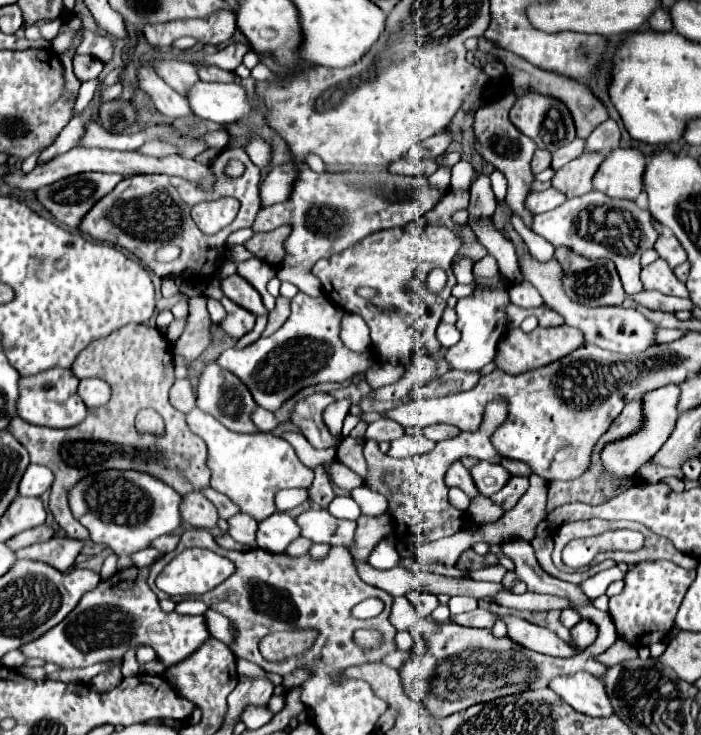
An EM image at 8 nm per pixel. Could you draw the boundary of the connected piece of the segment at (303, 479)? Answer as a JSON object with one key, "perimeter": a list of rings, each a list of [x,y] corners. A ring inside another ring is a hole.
{"perimeter":[[[194,408],[186,414],[186,424],[208,446],[210,486],[228,496],[240,508],[240,512],[250,514],[258,522],[276,512],[274,494],[278,490],[292,486],[310,486],[314,480],[314,470],[304,466],[294,448],[274,432],[236,434],[220,426],[216,418],[208,416],[200,408]]]}

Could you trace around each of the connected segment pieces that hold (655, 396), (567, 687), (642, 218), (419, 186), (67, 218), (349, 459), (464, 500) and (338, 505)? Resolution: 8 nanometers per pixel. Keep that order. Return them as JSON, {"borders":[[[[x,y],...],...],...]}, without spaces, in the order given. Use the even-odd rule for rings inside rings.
{"borders":[[[[664,386],[660,390],[652,390],[644,396],[644,428],[636,434],[636,436],[630,436],[628,440],[620,440],[616,444],[608,444],[604,446],[602,450],[602,462],[604,462],[604,468],[606,472],[610,472],[612,476],[616,478],[626,478],[626,476],[634,476],[636,470],[648,462],[658,450],[660,446],[668,440],[668,436],[672,434],[672,428],[676,426],[676,400],[680,396],[680,388],[678,386]]],[[[574,672],[574,674],[556,676],[550,680],[548,688],[552,688],[576,712],[582,712],[588,716],[614,714],[612,706],[608,704],[604,686],[590,672]]],[[[592,190],[580,198],[566,200],[558,208],[536,214],[532,218],[530,230],[542,238],[546,238],[554,248],[566,246],[574,254],[584,256],[588,260],[606,258],[612,260],[616,266],[616,272],[620,276],[622,288],[626,294],[636,294],[642,290],[640,284],[640,256],[644,250],[652,248],[658,240],[658,232],[652,226],[650,212],[636,206],[632,200],[618,200],[610,198],[598,190]],[[590,206],[608,206],[608,208],[590,208]]],[[[300,164],[288,200],[262,208],[252,230],[270,232],[280,226],[290,226],[290,234],[284,240],[286,256],[276,276],[282,282],[292,282],[308,296],[322,296],[322,284],[312,274],[312,266],[320,258],[338,254],[372,232],[410,224],[414,218],[430,212],[444,196],[446,190],[432,186],[426,176],[400,176],[388,170],[314,172],[308,164]]],[[[104,172],[78,174],[78,176],[72,176],[72,178],[58,180],[50,186],[38,188],[36,200],[52,214],[52,218],[56,218],[58,222],[62,222],[68,228],[76,228],[80,224],[82,216],[88,212],[88,208],[92,208],[92,204],[96,204],[96,200],[106,196],[122,178],[124,178],[124,174],[104,174]]],[[[344,438],[336,450],[336,458],[344,462],[350,470],[360,474],[362,478],[366,476],[366,460],[362,454],[362,438]]],[[[448,488],[448,496],[450,496],[452,506],[456,506],[456,508],[460,508],[460,510],[468,510],[470,500],[468,500],[468,496],[466,496],[460,488]]],[[[336,496],[328,508],[332,516],[344,518],[344,520],[358,520],[360,518],[360,506],[350,496]]]]}

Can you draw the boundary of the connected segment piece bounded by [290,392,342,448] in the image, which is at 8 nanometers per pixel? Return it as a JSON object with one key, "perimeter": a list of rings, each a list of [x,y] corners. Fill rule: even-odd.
{"perimeter":[[[314,392],[314,394],[302,398],[300,402],[296,402],[296,406],[290,414],[290,422],[300,428],[300,432],[306,436],[306,440],[314,448],[334,448],[338,442],[336,438],[342,438],[342,434],[332,436],[330,430],[322,422],[322,410],[332,402],[334,402],[334,398],[330,394]]]}

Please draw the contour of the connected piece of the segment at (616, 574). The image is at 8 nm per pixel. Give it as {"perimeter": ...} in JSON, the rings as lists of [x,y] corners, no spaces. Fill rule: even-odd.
{"perimeter":[[[614,566],[614,568],[610,568],[610,570],[598,572],[596,576],[588,578],[588,580],[582,582],[580,586],[582,586],[584,594],[586,594],[590,600],[594,600],[594,598],[602,596],[602,594],[606,592],[606,588],[608,588],[612,582],[616,582],[616,580],[624,580],[624,572],[620,572],[620,570]]]}

